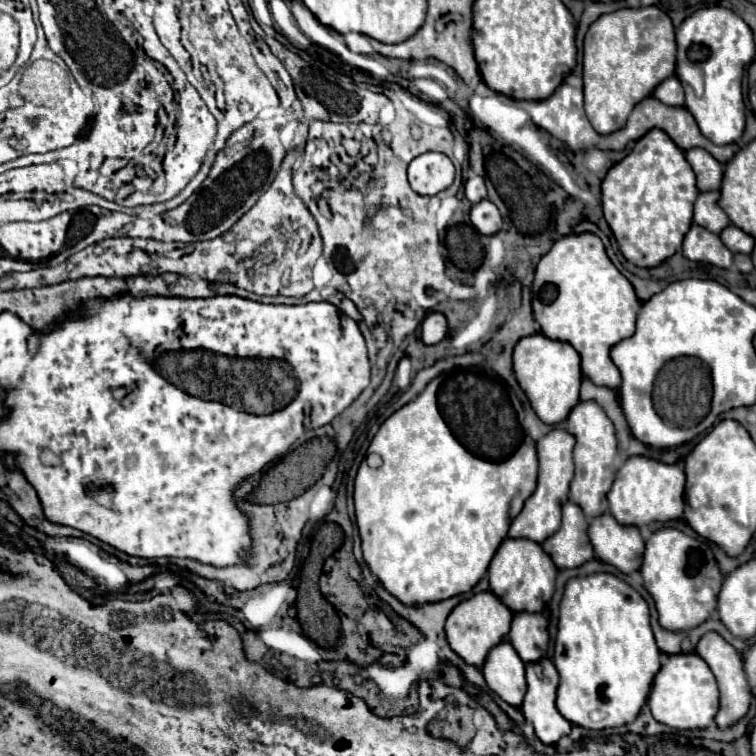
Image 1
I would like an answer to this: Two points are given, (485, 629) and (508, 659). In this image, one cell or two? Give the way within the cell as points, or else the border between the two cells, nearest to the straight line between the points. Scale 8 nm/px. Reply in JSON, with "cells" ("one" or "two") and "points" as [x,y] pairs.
{"cells":"two","points":[[480,668],[485,664],[489,651],[507,638]]}

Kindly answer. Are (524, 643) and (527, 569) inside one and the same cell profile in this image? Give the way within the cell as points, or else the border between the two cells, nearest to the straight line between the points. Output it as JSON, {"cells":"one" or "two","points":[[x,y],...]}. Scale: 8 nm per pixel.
{"cells":"two","points":[[514,612],[526,611],[531,613],[545,613]]}

